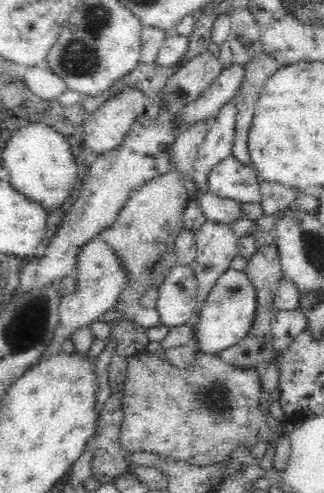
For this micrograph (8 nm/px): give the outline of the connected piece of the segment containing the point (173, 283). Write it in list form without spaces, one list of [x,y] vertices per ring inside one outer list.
[[[175,265],[164,276],[159,286],[156,309],[160,324],[169,327],[185,325],[194,316],[197,279],[190,265]]]

